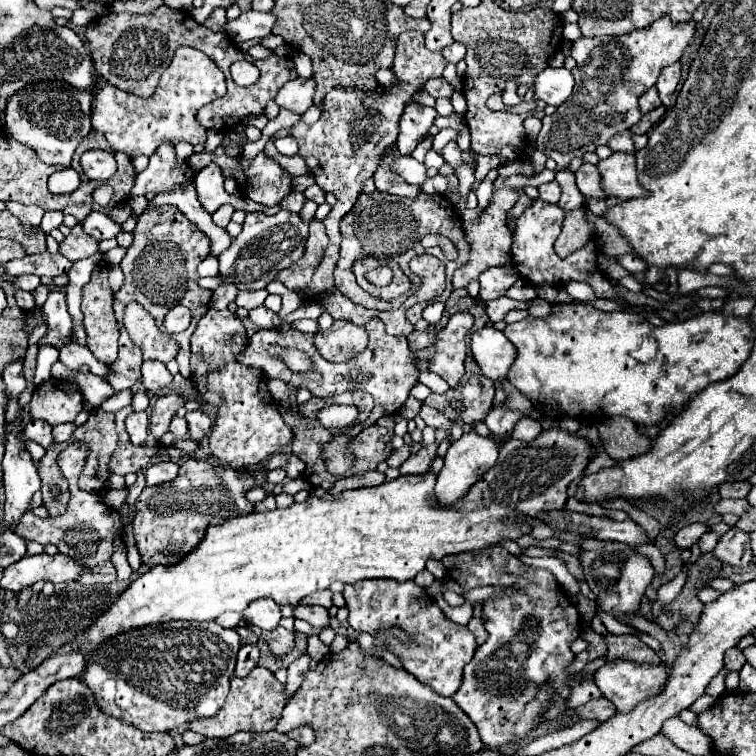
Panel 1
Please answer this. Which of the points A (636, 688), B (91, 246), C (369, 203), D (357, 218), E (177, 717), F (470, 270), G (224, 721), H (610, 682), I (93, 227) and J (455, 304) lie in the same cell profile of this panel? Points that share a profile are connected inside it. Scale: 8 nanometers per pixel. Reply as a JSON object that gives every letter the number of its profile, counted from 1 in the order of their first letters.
{"A":1,"B":2,"C":3,"D":3,"E":4,"F":5,"G":6,"H":1,"I":7,"J":8}

